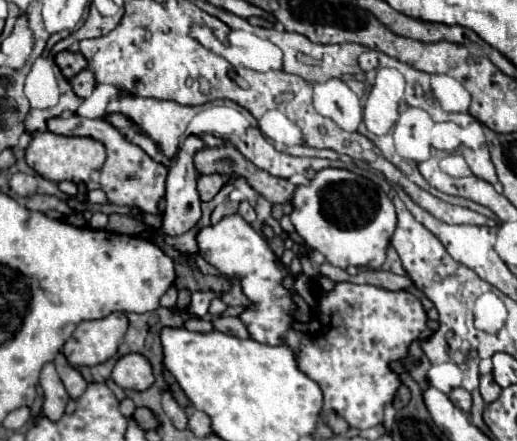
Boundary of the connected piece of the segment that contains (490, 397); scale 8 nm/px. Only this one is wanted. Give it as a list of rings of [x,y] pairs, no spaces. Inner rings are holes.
[[[491,373],[481,375],[481,385],[479,385],[479,389],[481,389],[481,395],[483,395],[485,403],[495,401],[495,399],[499,397],[499,393],[501,393],[501,387],[495,383],[495,379],[493,379]]]

